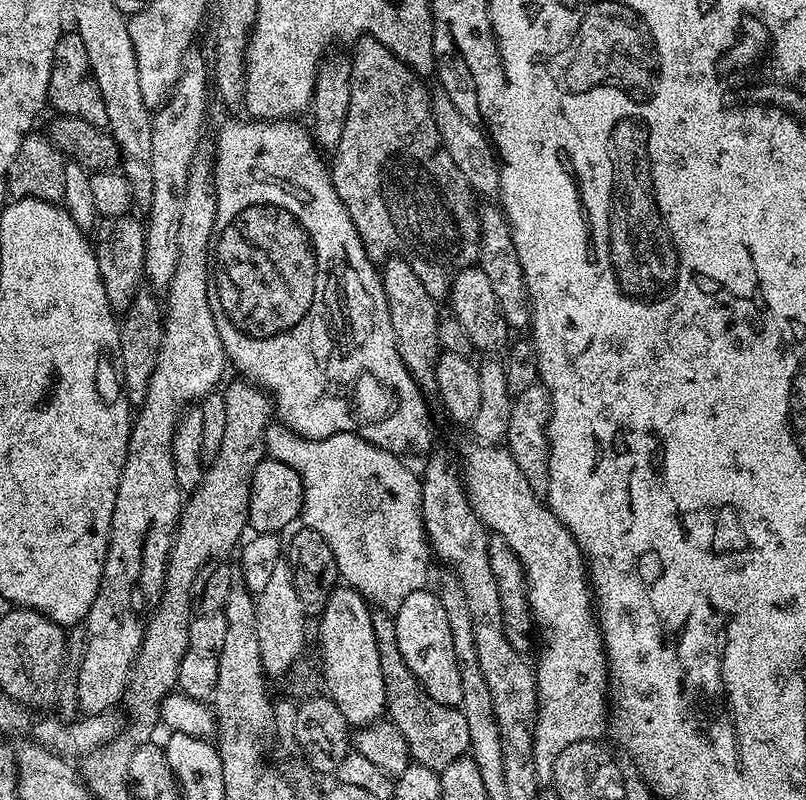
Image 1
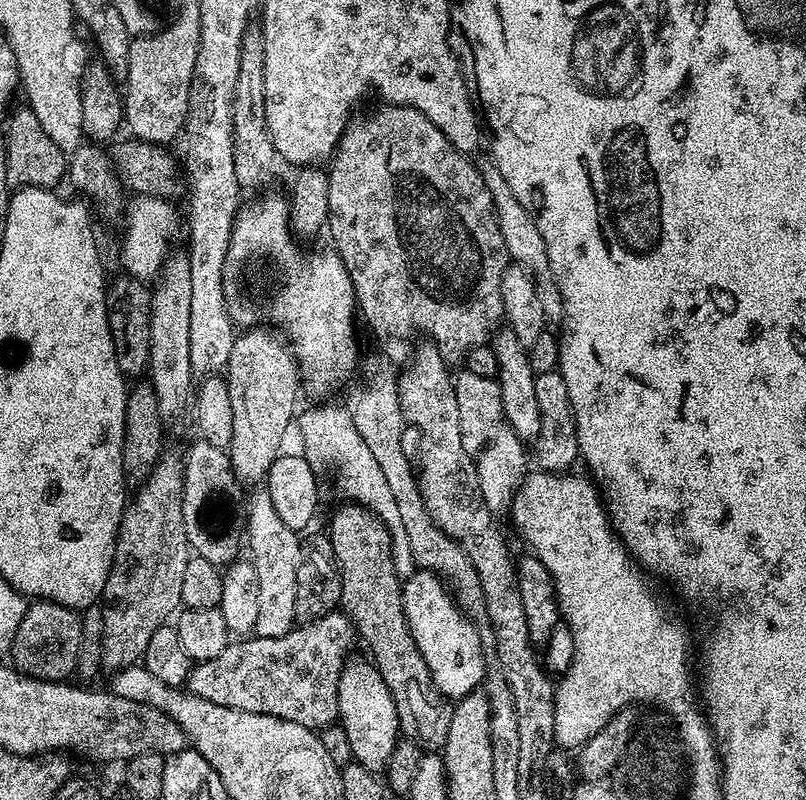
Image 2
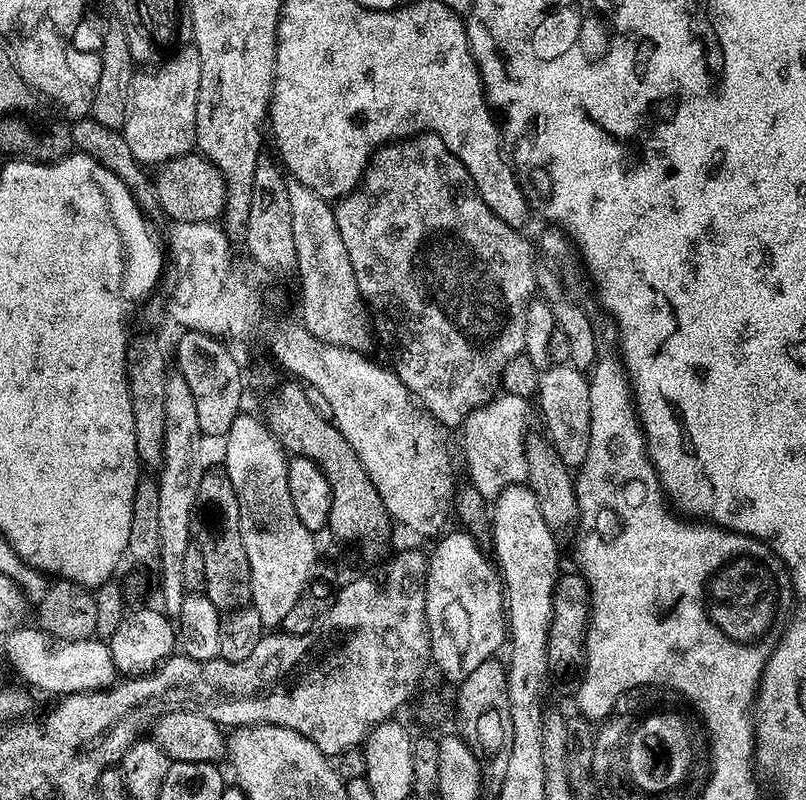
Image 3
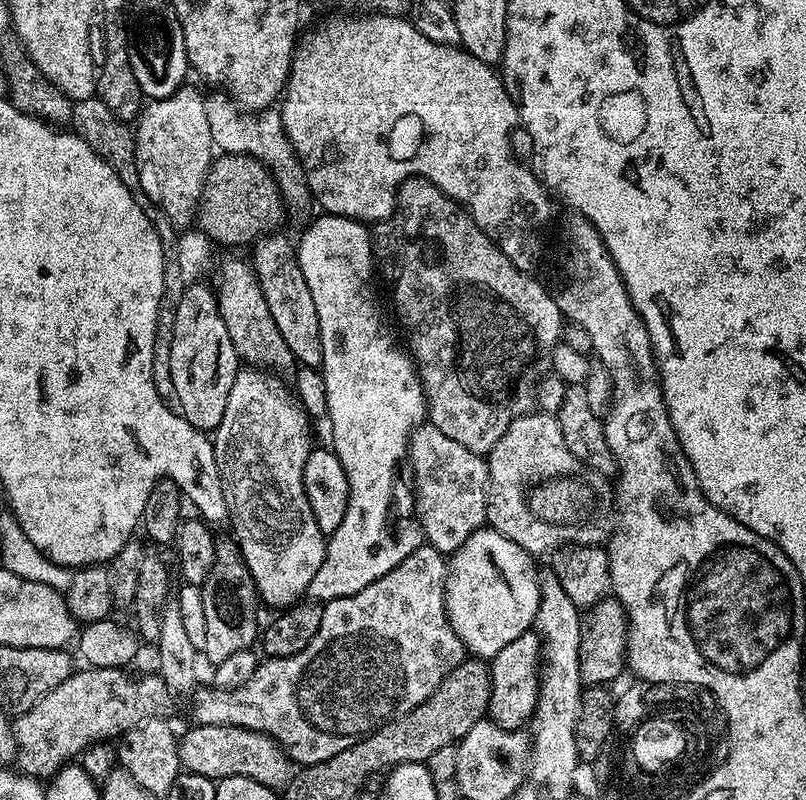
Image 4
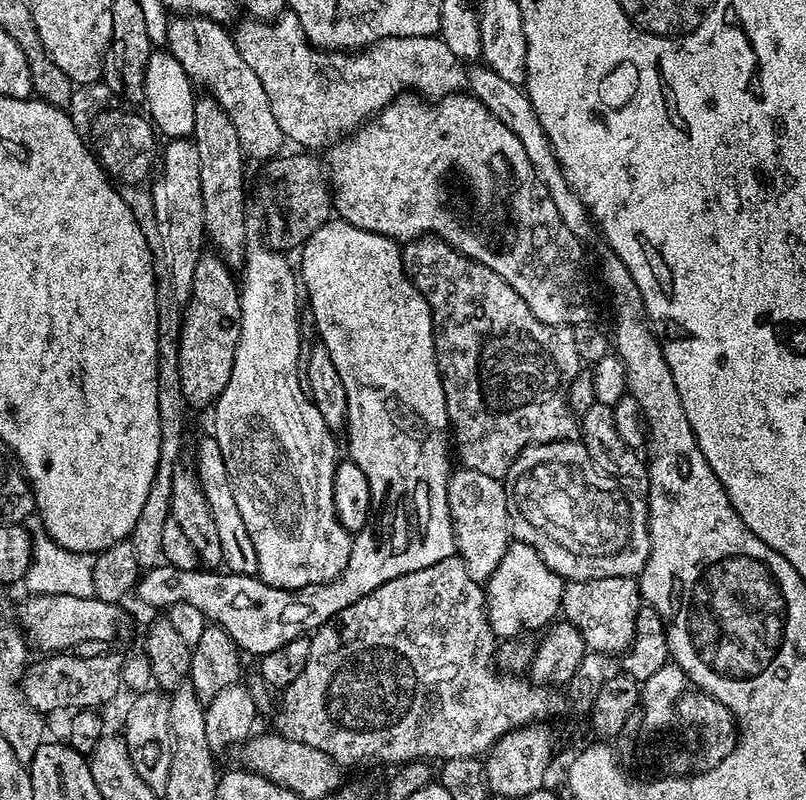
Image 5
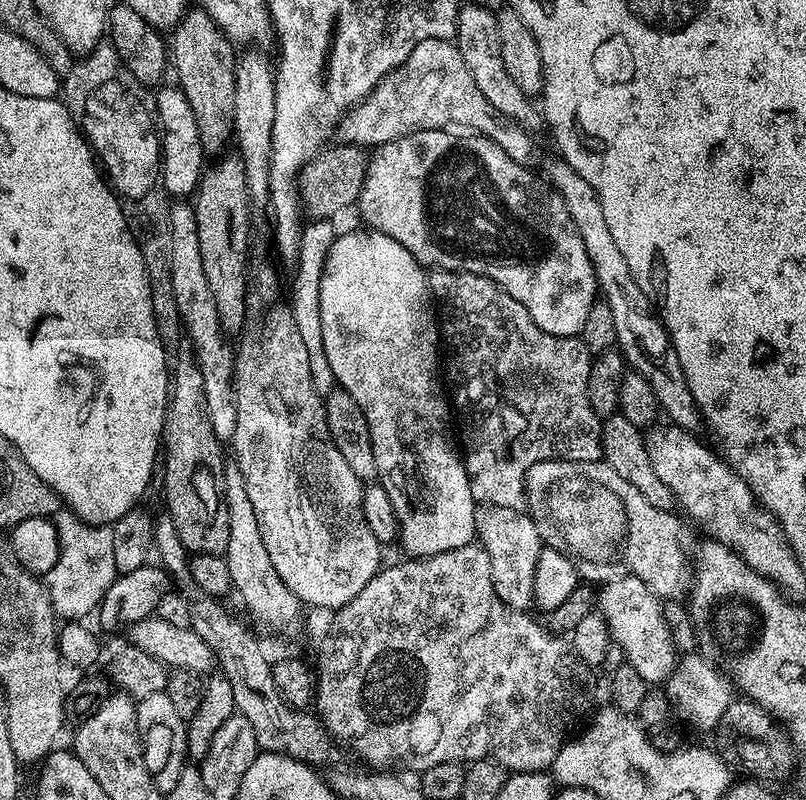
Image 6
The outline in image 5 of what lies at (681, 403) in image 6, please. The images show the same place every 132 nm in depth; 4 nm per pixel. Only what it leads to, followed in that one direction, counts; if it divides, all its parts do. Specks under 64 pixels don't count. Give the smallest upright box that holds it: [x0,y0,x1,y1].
[467,62,594,242]

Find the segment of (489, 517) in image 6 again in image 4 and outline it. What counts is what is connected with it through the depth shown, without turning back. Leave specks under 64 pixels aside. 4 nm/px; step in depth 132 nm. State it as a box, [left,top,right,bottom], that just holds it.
[410,422,488,554]

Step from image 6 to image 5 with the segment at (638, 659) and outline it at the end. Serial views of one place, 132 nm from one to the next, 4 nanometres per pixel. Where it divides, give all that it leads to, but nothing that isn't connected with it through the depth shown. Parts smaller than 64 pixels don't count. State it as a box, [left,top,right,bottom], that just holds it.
[560,576,642,654]

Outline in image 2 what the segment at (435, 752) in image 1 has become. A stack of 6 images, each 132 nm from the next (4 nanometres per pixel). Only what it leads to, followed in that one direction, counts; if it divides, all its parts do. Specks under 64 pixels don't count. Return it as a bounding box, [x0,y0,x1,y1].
[326,502,453,750]

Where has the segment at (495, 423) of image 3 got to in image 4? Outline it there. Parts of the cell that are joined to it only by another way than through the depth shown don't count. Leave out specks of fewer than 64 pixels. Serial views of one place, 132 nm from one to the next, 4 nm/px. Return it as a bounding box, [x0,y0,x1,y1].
[487,410,614,554]

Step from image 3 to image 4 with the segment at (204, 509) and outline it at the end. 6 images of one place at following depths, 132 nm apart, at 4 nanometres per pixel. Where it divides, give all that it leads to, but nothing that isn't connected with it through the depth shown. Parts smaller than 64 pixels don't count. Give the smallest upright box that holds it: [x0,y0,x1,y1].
[199,539,258,666]

